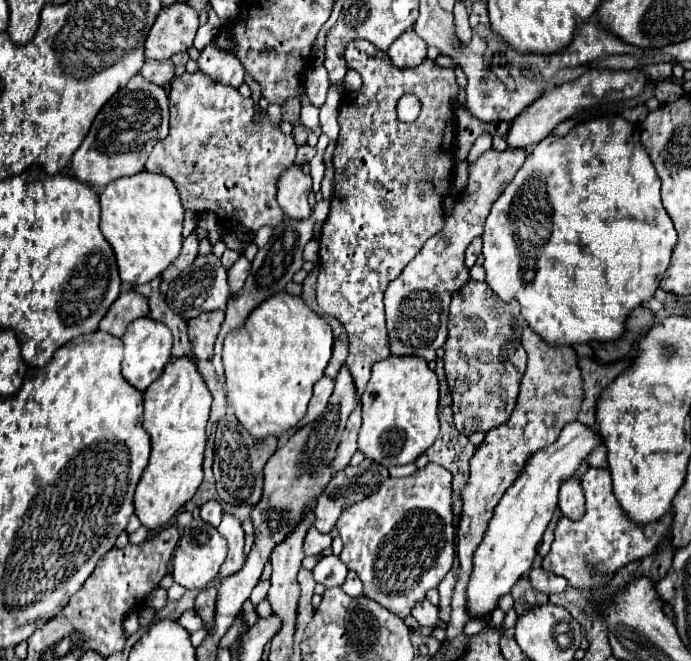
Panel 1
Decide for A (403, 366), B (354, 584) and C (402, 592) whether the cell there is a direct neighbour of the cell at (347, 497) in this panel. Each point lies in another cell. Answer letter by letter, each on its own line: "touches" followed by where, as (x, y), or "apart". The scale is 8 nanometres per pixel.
A: touches (376, 462)
B: apart
C: touches (361, 500)

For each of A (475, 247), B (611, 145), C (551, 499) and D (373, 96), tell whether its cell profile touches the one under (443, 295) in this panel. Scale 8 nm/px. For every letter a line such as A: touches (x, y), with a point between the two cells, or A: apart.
A: touches (465, 251)
B: touches (501, 192)
C: apart
D: touches (397, 276)

